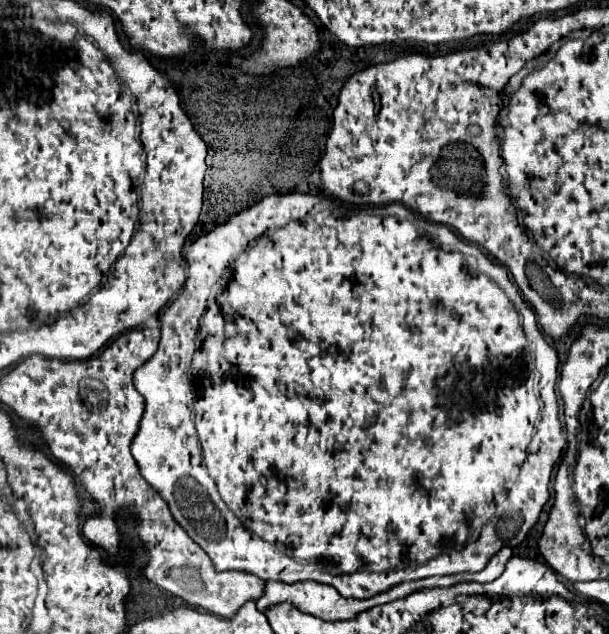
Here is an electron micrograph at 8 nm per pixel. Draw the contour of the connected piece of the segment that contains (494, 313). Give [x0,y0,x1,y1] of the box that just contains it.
[131,193,566,599]

